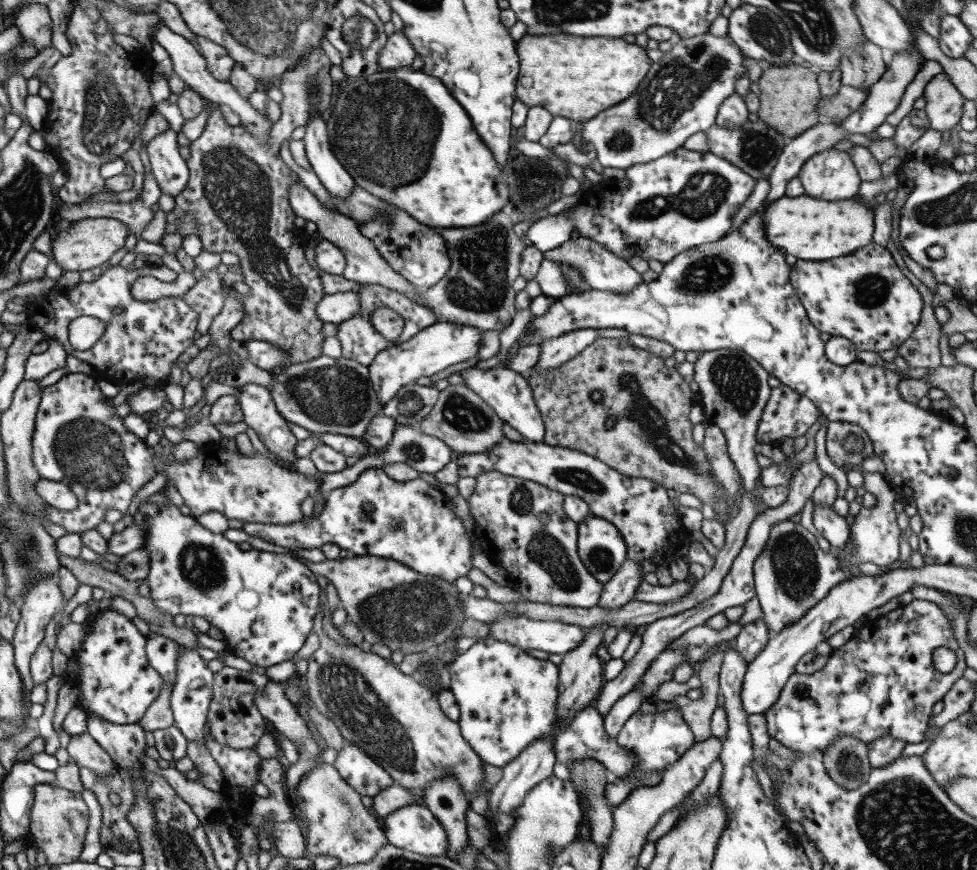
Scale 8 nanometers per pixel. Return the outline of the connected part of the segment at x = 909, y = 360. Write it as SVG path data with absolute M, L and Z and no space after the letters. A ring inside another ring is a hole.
M908 274L914 287L921 295L922 309L919 322L914 326L911 334L897 346L896 356L901 357L908 368L934 369L940 365L939 326L934 317L933 295L919 281Z

